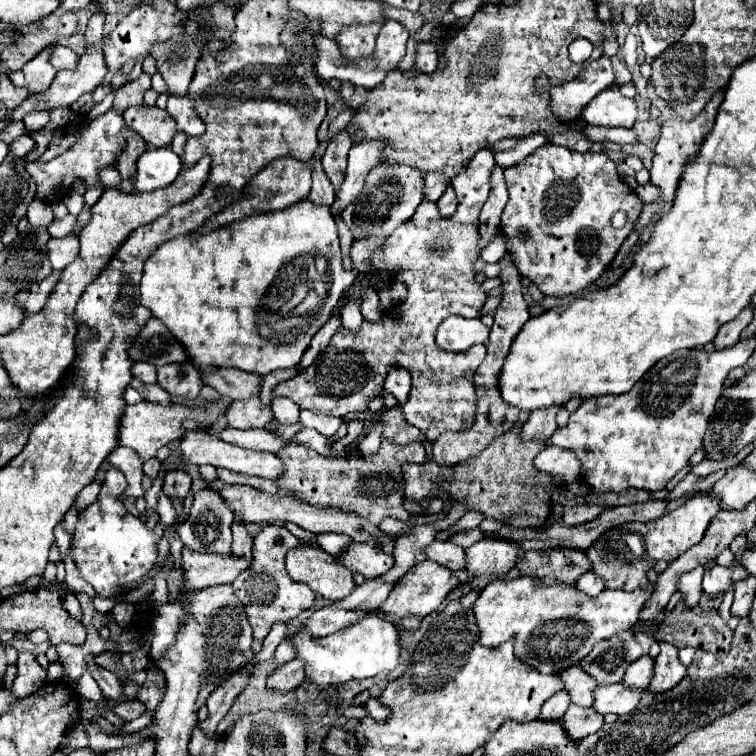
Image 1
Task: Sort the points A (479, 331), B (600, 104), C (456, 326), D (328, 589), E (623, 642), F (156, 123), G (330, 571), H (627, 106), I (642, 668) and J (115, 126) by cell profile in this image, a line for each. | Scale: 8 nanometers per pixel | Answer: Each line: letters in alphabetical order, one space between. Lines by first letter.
A C
B H
D G
E
F
I
J

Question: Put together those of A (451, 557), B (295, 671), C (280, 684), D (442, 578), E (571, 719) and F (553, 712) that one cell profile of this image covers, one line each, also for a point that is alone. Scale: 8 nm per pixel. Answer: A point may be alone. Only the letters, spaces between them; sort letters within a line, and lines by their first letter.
A
B C
D
E
F

